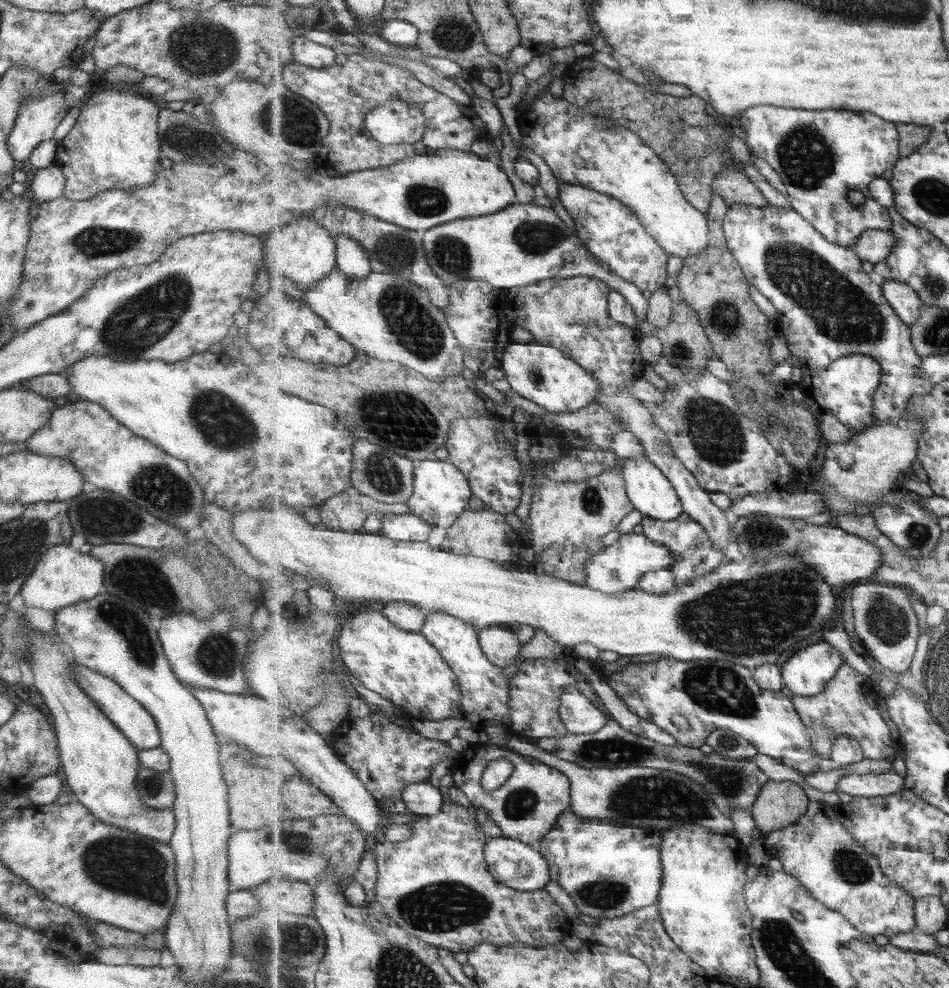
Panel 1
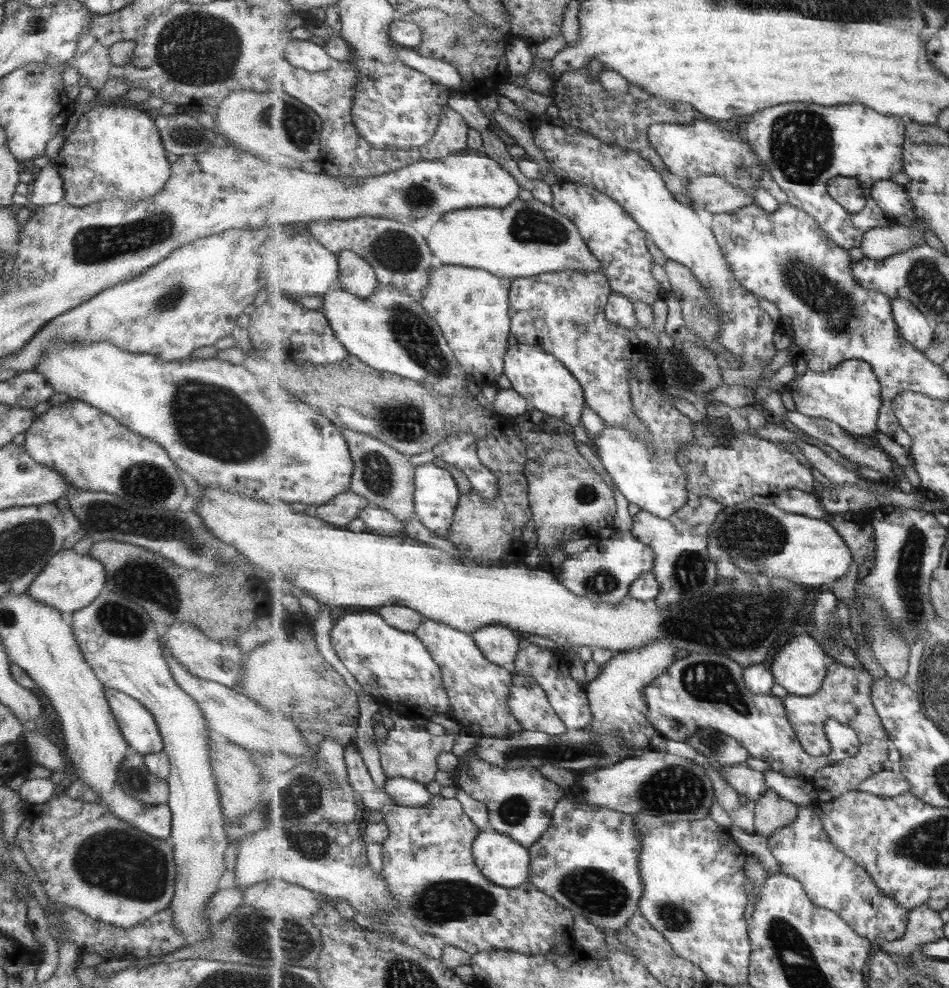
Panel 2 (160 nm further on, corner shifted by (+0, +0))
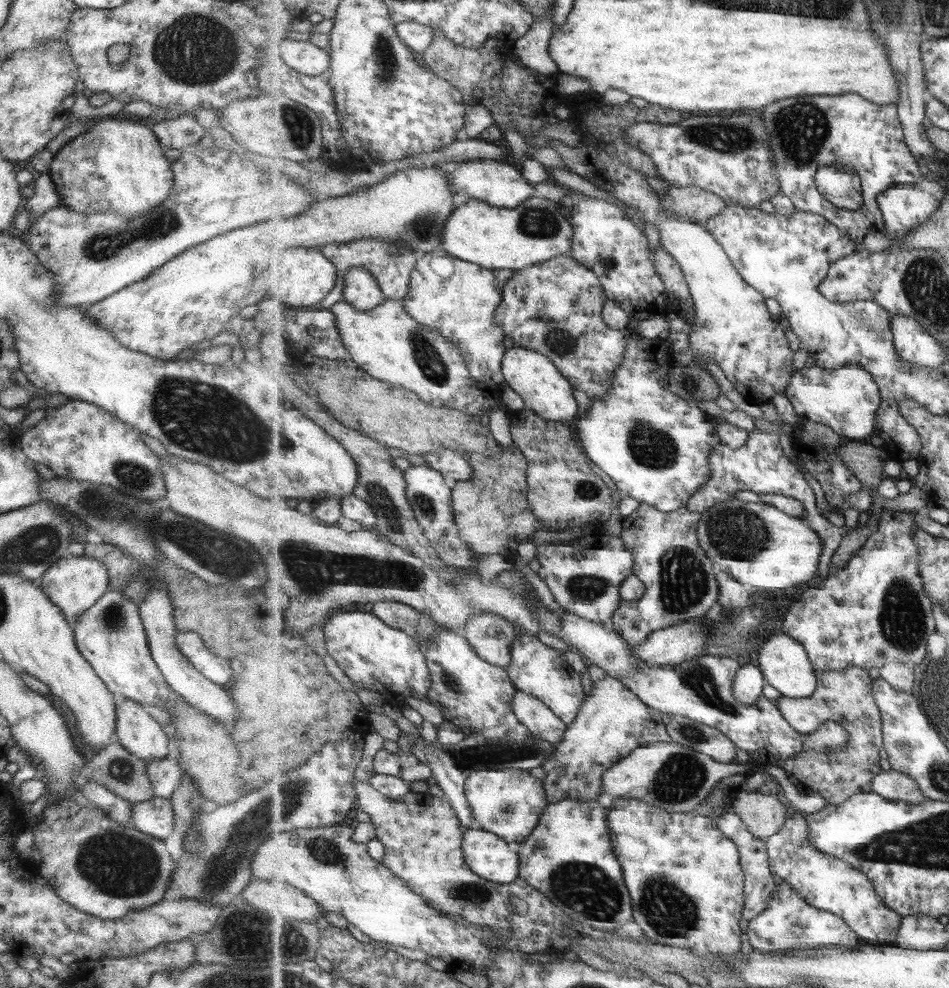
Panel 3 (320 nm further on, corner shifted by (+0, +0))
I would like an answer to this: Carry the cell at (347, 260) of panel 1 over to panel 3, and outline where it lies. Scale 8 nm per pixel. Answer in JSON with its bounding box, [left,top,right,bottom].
[344,268,386,311]

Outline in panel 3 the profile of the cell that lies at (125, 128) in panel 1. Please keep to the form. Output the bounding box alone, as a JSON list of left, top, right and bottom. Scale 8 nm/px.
[46,119,172,219]

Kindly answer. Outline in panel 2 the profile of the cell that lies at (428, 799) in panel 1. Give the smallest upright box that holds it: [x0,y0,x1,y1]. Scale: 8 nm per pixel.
[384,777,433,808]

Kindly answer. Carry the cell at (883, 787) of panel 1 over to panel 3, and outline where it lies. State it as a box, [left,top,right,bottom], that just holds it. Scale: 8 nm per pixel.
[871,768,928,803]

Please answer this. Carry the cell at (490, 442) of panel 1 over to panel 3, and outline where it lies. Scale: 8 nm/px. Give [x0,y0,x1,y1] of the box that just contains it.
[421,449,474,483]

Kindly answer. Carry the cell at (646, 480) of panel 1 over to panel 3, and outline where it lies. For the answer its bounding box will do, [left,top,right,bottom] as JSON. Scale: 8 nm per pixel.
[572,334,722,512]

